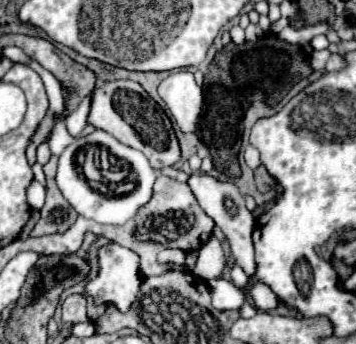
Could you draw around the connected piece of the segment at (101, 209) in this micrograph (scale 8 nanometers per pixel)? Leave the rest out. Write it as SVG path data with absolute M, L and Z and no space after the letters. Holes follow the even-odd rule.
M96 130L94 134L76 140L60 154L56 182L62 196L80 216L96 220L98 224L122 226L150 202L156 174L142 152L124 146L104 130ZM126 184L130 184L130 192ZM124 196L130 196L130 200Z

